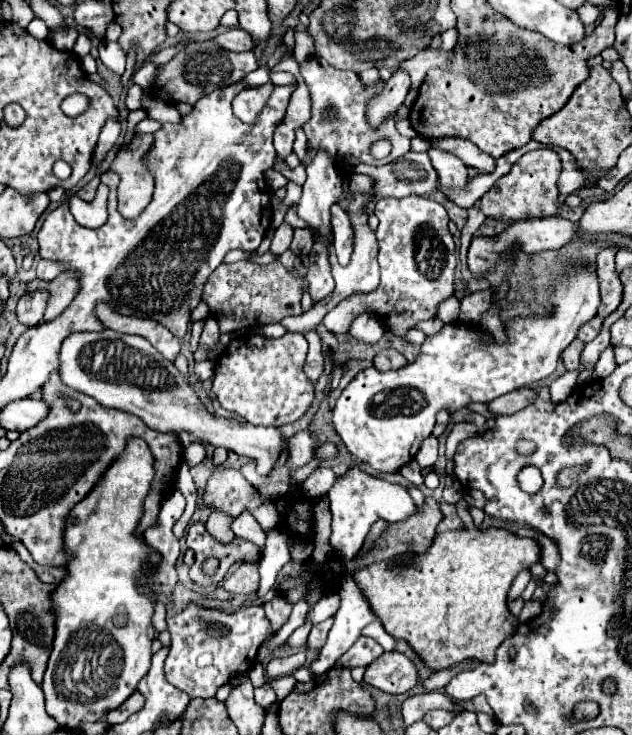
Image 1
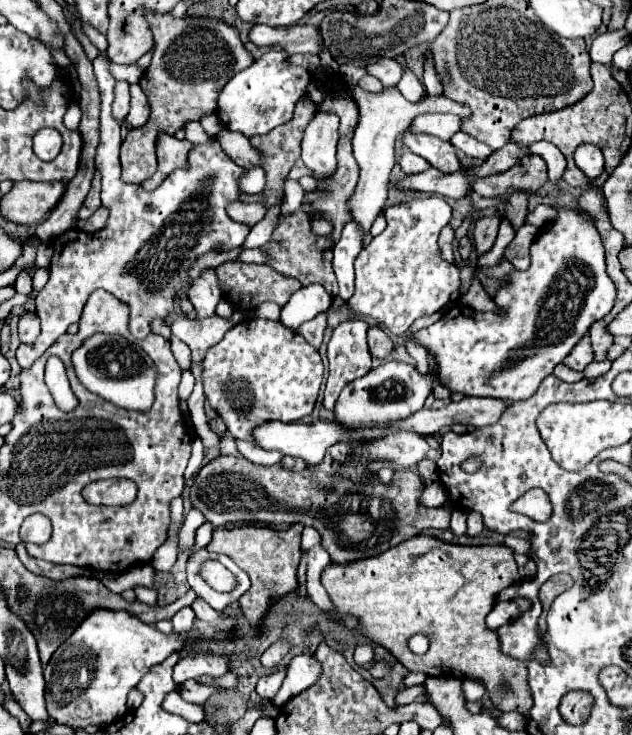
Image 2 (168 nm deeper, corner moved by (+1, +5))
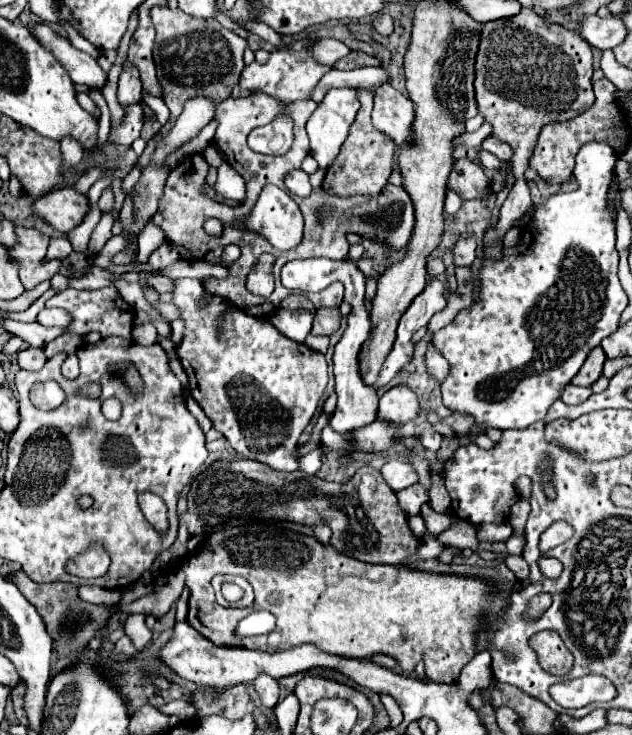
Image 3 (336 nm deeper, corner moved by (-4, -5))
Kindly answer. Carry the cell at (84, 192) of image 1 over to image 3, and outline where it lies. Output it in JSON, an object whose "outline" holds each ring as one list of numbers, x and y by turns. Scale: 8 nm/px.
{"outline":[[154,6,150,10,150,20,156,28,156,44,154,44,154,64,156,76,162,86,162,98,170,110,168,122,160,128,160,132,148,142,144,154,136,160,136,168,144,170,152,154,156,152,164,134,170,132,176,118,180,116,184,104,190,98,204,96,214,104,220,104,230,98,232,88,238,84,238,78,244,70,242,54,246,50,246,40,230,30,226,30,216,18,192,18,182,10,170,10]]}

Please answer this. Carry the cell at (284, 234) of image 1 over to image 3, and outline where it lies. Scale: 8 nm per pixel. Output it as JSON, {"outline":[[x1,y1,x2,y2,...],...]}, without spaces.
{"outline":[[292,170,286,178,286,188,296,196,308,196,312,192,312,186,308,182,308,174,304,170]]}

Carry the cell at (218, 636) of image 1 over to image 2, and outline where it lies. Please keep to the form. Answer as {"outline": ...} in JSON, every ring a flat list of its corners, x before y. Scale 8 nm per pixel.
{"outline":[[191,654,183,660,173,670,173,682,179,686,189,678,197,678,201,674,211,674,211,676,223,676,227,672,227,656,219,654]]}

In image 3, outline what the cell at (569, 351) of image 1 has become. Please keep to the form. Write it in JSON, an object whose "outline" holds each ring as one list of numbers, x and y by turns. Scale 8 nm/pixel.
{"outline":[[596,346,590,354,588,354,588,360,584,362,584,366,580,368,580,372,572,378,572,384,576,386,590,386,592,382,596,382,602,374,602,364,604,364,606,356,602,352,600,346]]}

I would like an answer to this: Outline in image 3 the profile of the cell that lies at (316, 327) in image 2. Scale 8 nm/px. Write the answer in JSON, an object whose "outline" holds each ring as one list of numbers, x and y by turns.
{"outline":[[320,308,316,310,316,320,312,326,312,336,330,336,340,328,342,316,338,308]]}

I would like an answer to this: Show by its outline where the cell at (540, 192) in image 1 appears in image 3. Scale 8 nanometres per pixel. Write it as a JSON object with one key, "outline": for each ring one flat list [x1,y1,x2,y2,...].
{"outline":[[468,158,454,162,454,168,448,176,448,188,456,188,462,200,486,198,492,194,492,184,488,182,484,170]]}

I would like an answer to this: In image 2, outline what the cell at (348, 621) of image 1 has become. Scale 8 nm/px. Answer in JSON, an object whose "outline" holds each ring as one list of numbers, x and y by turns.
{"outline":[[301,654,295,656,289,664,287,670,287,678,283,680,281,690,275,694,275,698,271,700,277,708,281,708,283,704,287,704,293,696,301,694,303,690,307,690,311,686,311,682,315,682,321,674,321,666,319,662,313,658,313,654]]}

